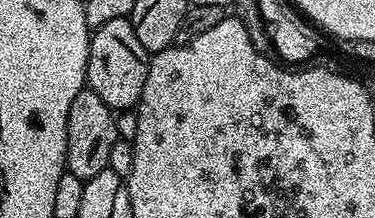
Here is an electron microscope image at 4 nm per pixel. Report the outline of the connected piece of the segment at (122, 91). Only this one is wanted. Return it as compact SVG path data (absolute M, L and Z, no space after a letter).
M113 18L113 22L105 22L105 26L91 32L86 87L113 110L134 109L143 93L148 63L149 54L137 39L130 19Z

